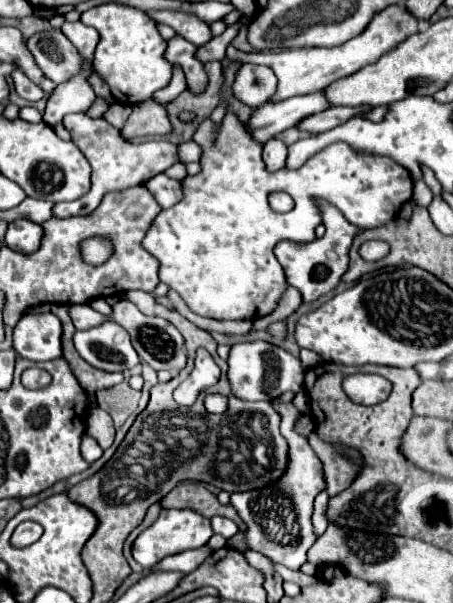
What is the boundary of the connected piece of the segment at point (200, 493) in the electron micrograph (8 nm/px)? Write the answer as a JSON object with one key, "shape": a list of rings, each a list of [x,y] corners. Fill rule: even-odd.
{"shape":[[[183,482],[179,486],[175,486],[163,500],[161,500],[163,508],[189,508],[199,512],[205,518],[213,518],[213,516],[227,516],[231,520],[237,522],[237,526],[243,530],[245,524],[241,522],[241,518],[237,518],[237,512],[233,510],[233,506],[223,506],[219,504],[217,496],[211,494],[207,488],[203,488],[197,482]]]}

